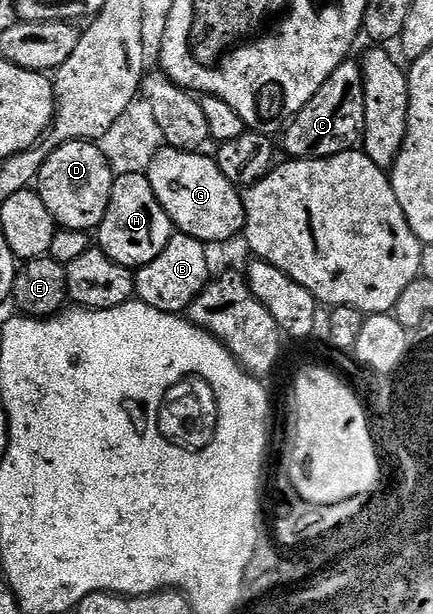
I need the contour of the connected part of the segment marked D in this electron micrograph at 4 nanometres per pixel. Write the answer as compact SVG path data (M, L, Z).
M69 141L56 146L37 173L35 192L43 199L47 211L62 230L96 230L109 206L115 169L97 143Z

